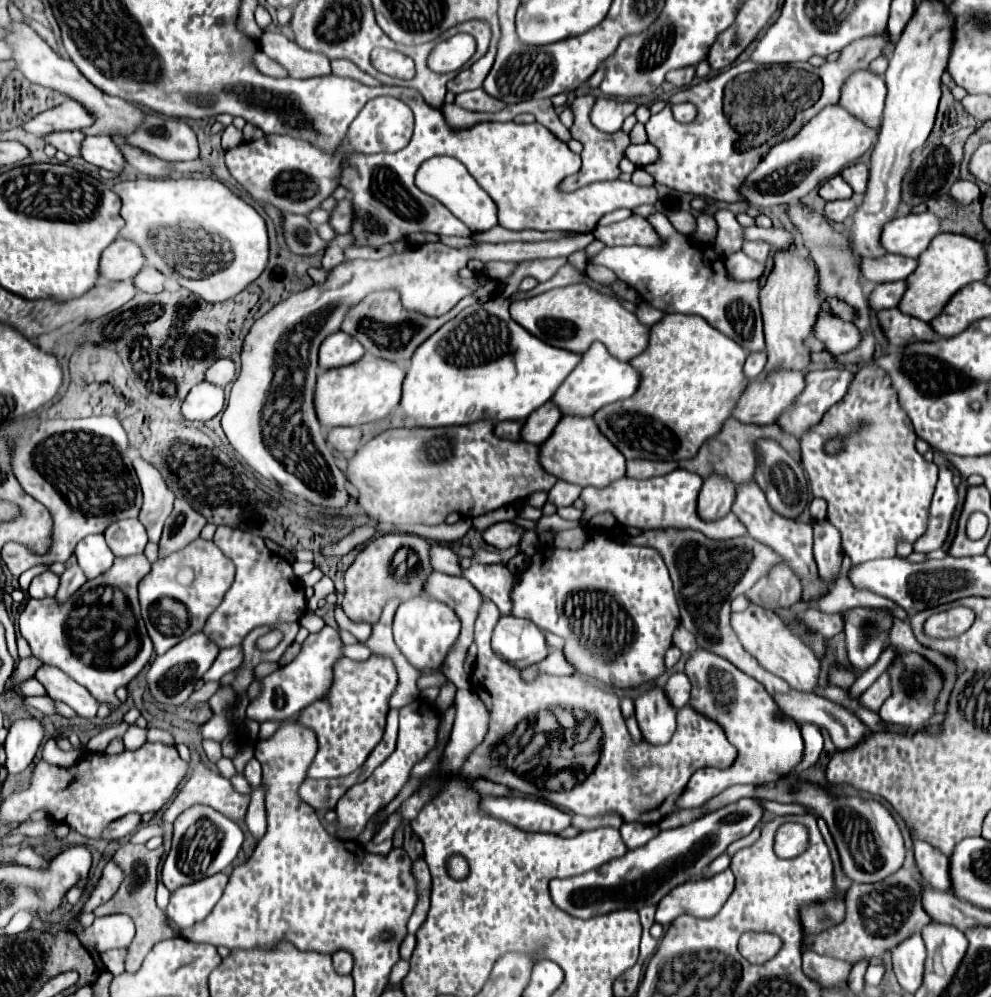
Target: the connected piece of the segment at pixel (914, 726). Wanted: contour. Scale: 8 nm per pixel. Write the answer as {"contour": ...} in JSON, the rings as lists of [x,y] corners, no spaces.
{"contour":[[[902,653],[902,655],[894,657],[894,661],[888,665],[886,673],[890,675],[892,695],[884,701],[884,705],[878,711],[882,721],[910,727],[916,733],[922,731],[926,721],[934,717],[934,705],[944,687],[944,677],[942,677],[940,669],[932,661],[922,657],[920,653]]]}

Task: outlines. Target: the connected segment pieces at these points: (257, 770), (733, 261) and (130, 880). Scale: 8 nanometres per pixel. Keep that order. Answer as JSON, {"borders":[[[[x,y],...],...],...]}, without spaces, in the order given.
{"borders":[[[[253,757],[244,769],[244,776],[250,783],[252,789],[256,789],[262,782],[262,767],[259,761]]],[[[736,251],[726,257],[726,267],[734,279],[760,279],[766,269],[764,263],[748,257],[744,251]]],[[[132,843],[122,845],[116,851],[114,861],[124,869],[126,879],[120,885],[120,891],[108,903],[104,903],[104,907],[98,907],[94,911],[96,917],[112,915],[112,913],[126,913],[136,923],[136,935],[134,935],[132,943],[128,945],[128,955],[126,955],[126,971],[130,971],[130,973],[136,973],[140,969],[146,953],[158,941],[178,937],[178,933],[168,925],[166,913],[156,905],[156,881],[158,881],[158,865],[160,865],[162,853],[164,853],[162,847],[150,851],[150,849],[146,849],[146,845],[132,845]]]]}

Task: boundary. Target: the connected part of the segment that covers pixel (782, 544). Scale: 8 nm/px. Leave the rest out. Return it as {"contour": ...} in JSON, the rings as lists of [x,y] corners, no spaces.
{"contour":[[[756,483],[736,487],[736,501],[734,501],[732,513],[744,523],[744,527],[754,539],[768,545],[782,557],[782,561],[794,571],[794,575],[802,581],[802,585],[812,585],[818,579],[818,569],[816,569],[816,561],[812,555],[812,525],[802,523],[798,519],[794,521],[788,517],[782,517],[780,513],[772,511],[770,503],[766,501],[764,493],[760,491]]]}

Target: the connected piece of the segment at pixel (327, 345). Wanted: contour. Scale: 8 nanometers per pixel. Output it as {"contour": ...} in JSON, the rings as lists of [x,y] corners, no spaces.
{"contour":[[[336,331],[322,341],[318,355],[322,369],[334,369],[358,361],[364,355],[364,347],[352,335]]]}

